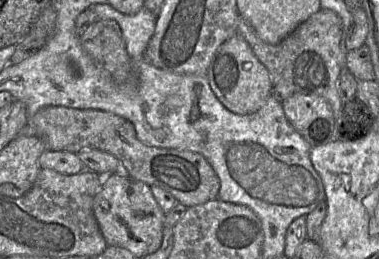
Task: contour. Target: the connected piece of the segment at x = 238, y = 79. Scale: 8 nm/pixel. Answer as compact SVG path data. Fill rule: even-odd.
M238 33L233 34L215 52L207 70L207 79L216 98L229 111L247 115L262 108L272 95L272 81L267 68L254 55Z

